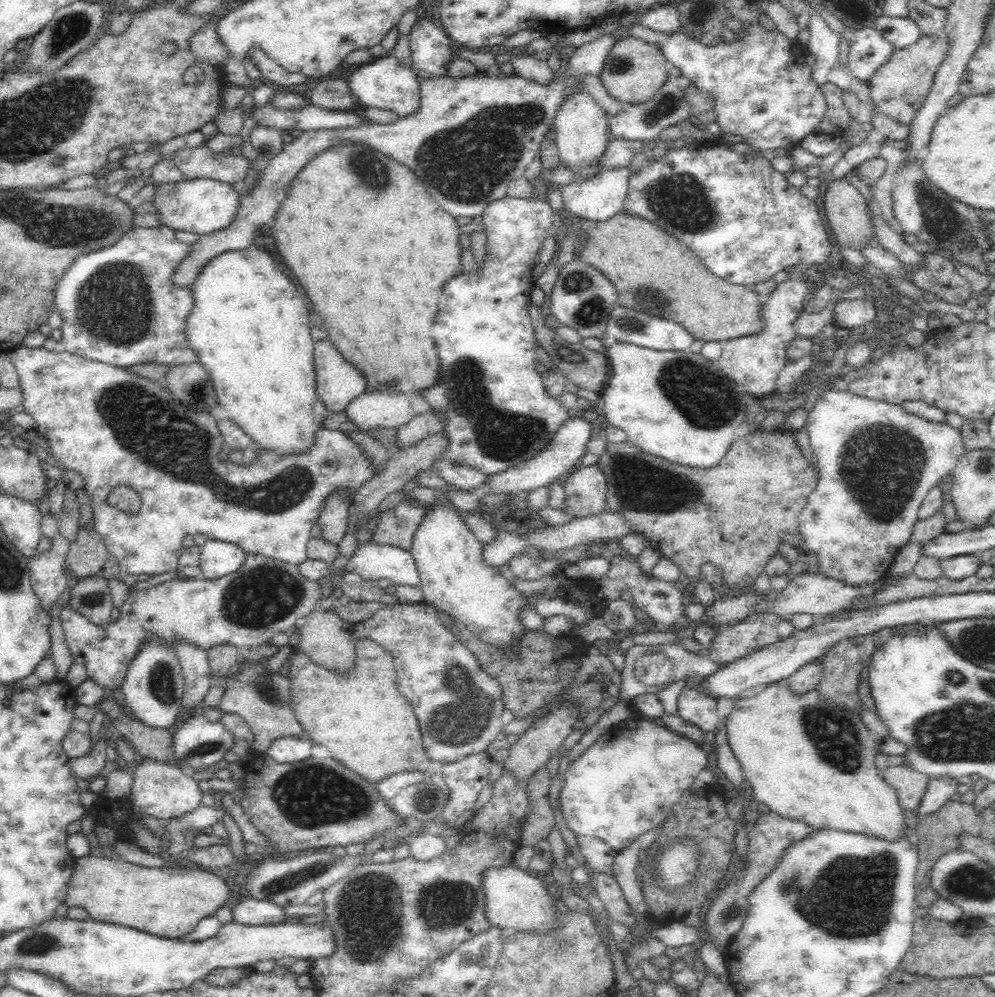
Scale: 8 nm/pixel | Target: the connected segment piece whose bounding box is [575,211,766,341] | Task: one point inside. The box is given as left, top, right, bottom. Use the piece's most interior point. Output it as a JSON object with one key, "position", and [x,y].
{"position":[653,272]}

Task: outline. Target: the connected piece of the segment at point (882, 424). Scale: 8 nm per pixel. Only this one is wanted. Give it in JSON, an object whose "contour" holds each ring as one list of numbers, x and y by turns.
{"contour":[[835,389,820,394,802,426,807,430,819,479,800,512,798,552,817,555,816,570,847,585,864,585,882,579,898,549,908,543,928,491,943,484,965,453,960,430,910,414,900,405]]}

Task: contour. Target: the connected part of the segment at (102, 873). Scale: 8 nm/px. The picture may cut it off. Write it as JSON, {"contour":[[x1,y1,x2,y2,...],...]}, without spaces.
{"contour":[[94,852,76,858,64,902,66,907,85,909,88,916,98,922,119,924,154,936,178,939,192,932,202,918,214,916,220,906,225,906,228,898,230,898,228,885,215,872,188,869,180,867,179,863,172,864,169,868,144,867,125,860,114,860]]}

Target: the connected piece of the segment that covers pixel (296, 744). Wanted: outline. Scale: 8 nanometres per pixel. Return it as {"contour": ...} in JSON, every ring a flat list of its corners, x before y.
{"contour":[[280,736,270,743,266,754,279,764,292,764,311,757,310,749,313,743,310,739]]}

